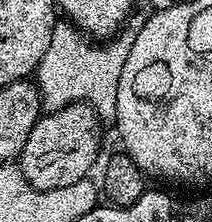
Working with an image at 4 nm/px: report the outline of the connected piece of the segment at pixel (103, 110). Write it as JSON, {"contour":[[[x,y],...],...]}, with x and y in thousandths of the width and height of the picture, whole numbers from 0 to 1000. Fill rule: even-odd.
{"contour":[[[613,81],[604,131],[528,162],[509,185],[443,185],[321,95],[255,99],[241,203],[222,203],[222,239],[203,239],[165,324],[175,414],[193,423],[198,468],[231,500],[269,500],[325,464],[420,464],[481,541],[528,541],[552,509],[580,275],[599,275],[599,239],[618,239],[632,149],[660,131],[665,108],[660,81]]]}

